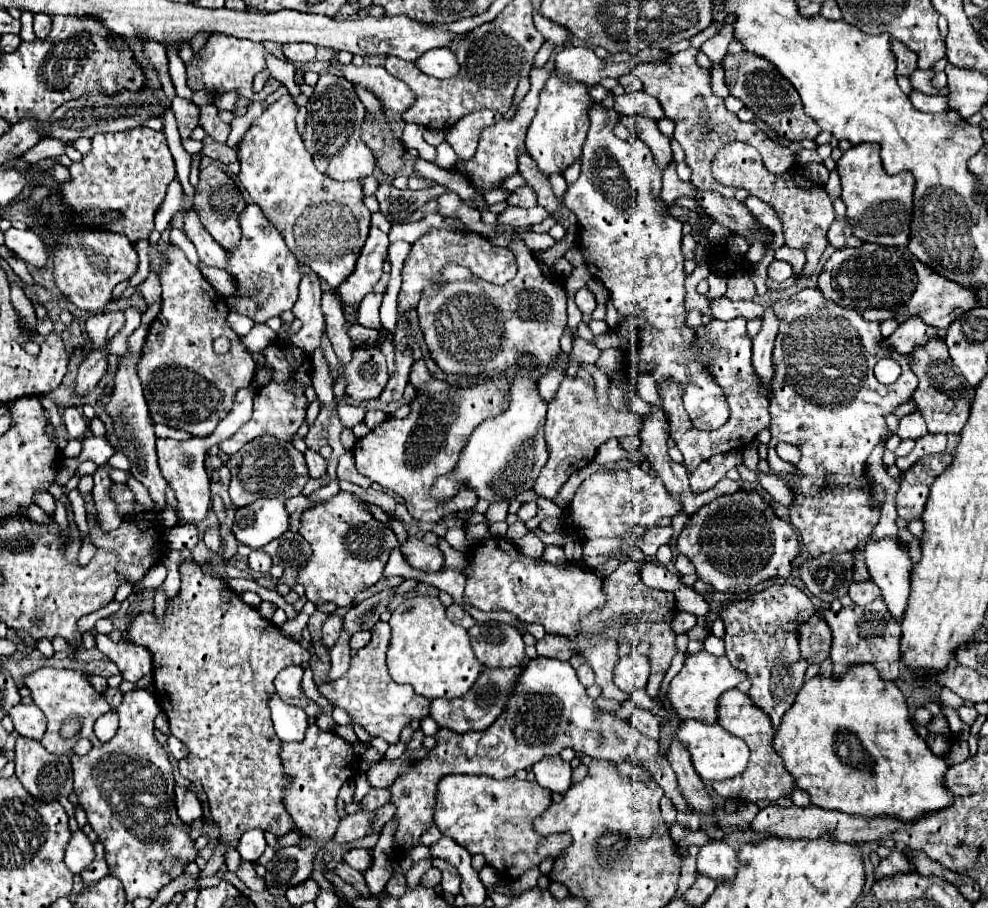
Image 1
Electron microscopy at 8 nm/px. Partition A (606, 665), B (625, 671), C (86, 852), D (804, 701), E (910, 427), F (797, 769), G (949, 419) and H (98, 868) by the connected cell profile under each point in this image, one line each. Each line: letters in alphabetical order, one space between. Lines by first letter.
A
B
C
D F
E
G
H

